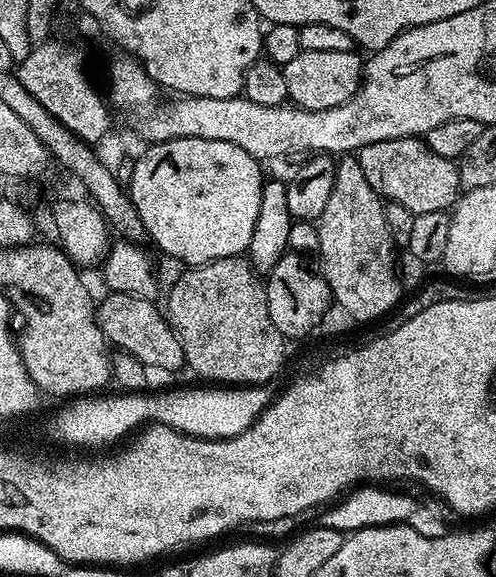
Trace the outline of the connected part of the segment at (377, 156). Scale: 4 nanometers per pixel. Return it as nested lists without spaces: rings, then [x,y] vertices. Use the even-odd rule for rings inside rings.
[[[420,137],[396,138],[395,140],[379,140],[379,144],[367,144],[355,154],[359,168],[363,168],[363,176],[367,176],[367,184],[380,194],[382,199],[403,204],[413,215],[423,212],[448,211],[456,203],[462,193],[458,163],[452,158],[438,156]]]

